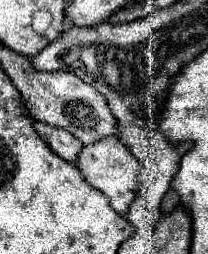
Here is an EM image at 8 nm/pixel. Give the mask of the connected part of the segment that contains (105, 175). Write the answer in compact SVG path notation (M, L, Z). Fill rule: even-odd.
M116 135L84 147L78 159L78 169L94 189L102 191L110 199L110 205L118 215L124 217L128 213L130 203L138 195L138 187L142 187L142 167L138 159L124 147L124 143Z

